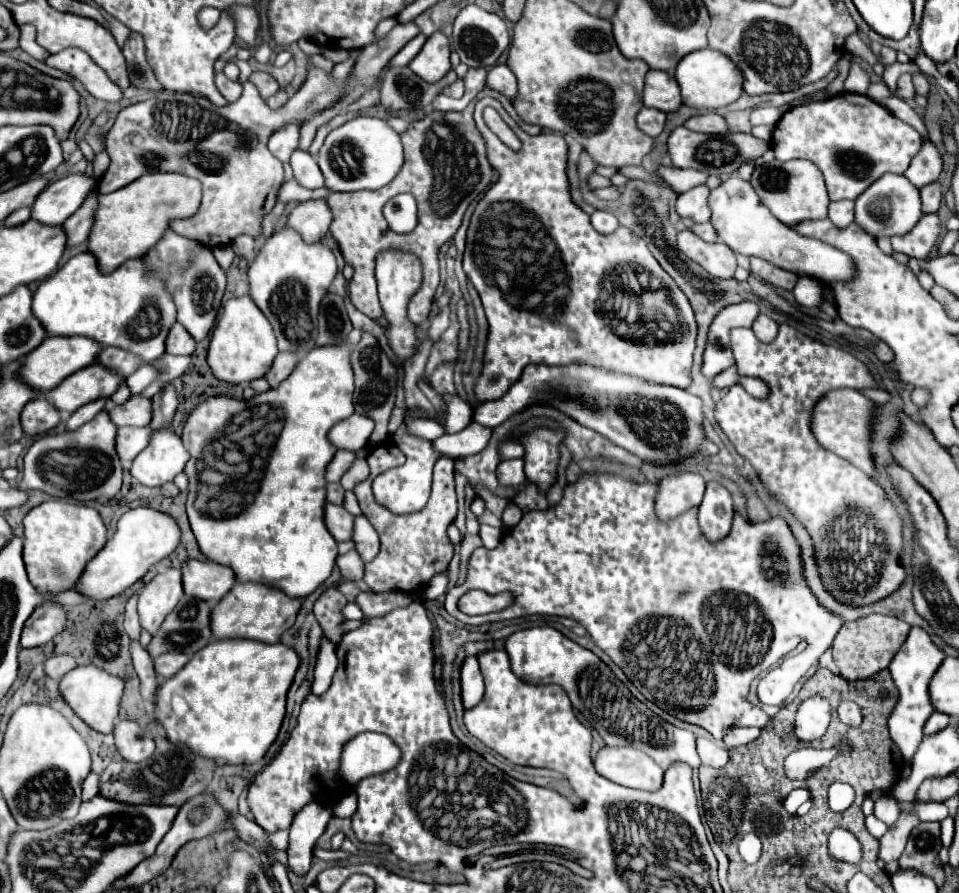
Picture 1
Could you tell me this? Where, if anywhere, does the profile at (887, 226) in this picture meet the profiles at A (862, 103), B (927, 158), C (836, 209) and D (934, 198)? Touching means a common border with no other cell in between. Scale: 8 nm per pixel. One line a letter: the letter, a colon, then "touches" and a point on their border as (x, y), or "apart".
A: touches (877, 179)
B: touches (911, 182)
C: touches (853, 210)
D: touches (920, 201)

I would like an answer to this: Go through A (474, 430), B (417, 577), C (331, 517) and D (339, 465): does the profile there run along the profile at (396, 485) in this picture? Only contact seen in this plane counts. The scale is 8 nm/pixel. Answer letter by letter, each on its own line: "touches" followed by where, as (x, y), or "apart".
A: touches (436, 449)
B: touches (397, 467)
C: apart
D: apart

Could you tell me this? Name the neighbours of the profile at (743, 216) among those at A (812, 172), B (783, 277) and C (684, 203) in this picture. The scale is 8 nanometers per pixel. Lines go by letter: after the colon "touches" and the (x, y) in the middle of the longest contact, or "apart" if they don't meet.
A: touches (767, 207)
B: touches (771, 263)
C: touches (709, 205)

